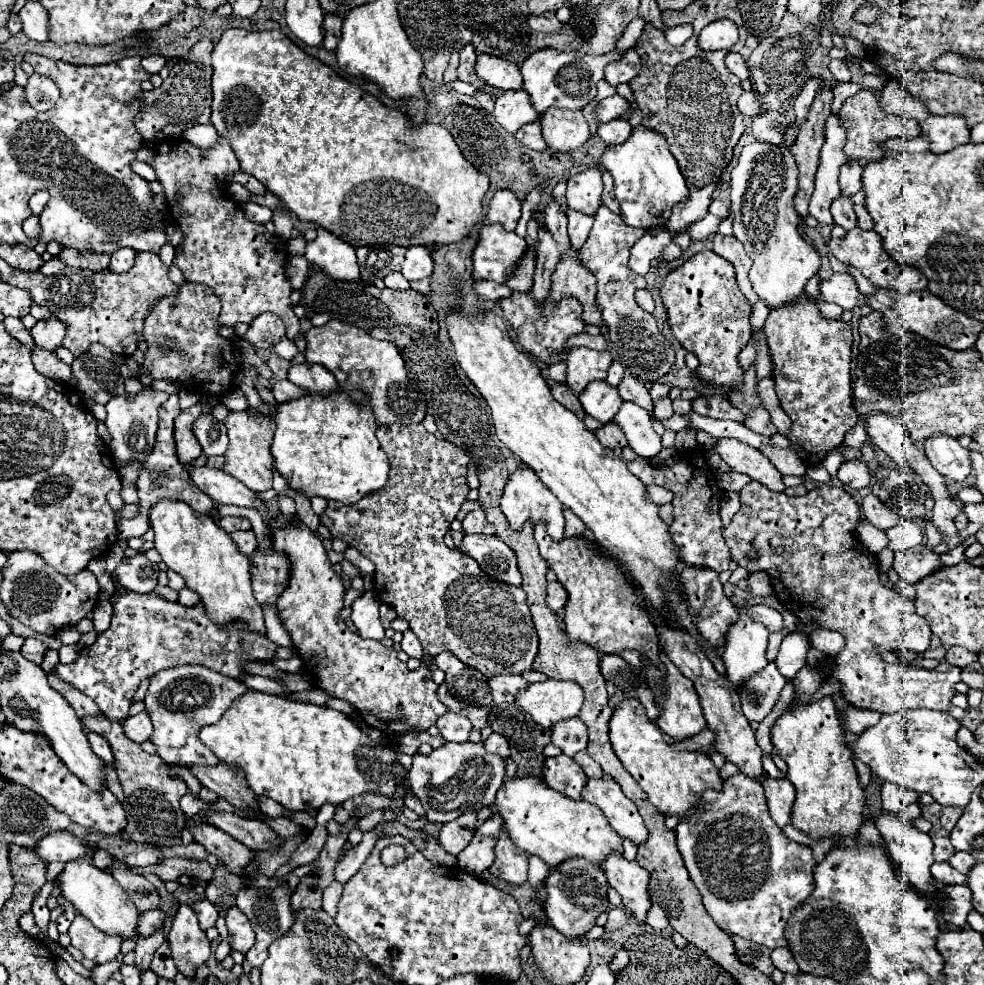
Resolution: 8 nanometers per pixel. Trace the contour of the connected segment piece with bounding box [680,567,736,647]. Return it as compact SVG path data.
M680 567L680 581L684 585L684 593L688 595L696 629L710 641L712 647L720 647L722 631L728 627L728 621L736 617L736 607L724 595L724 587L718 579L718 573L712 573L712 569L704 569L704 567Z

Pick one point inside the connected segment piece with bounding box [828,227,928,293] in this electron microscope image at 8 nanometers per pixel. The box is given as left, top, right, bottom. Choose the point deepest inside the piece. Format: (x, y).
(862, 249)

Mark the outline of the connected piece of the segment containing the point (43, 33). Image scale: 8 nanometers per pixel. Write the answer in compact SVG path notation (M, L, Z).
M26 3L20 9L22 19L22 33L34 41L48 41L50 35L50 17L48 11L40 3Z

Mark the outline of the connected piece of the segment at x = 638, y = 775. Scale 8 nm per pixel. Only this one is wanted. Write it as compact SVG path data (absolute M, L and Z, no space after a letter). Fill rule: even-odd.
M632 697L614 707L610 717L610 743L626 771L640 783L648 801L664 815L684 817L704 789L722 789L722 779L712 759L702 751L676 751L664 741L664 733L654 721L648 721L644 705Z

